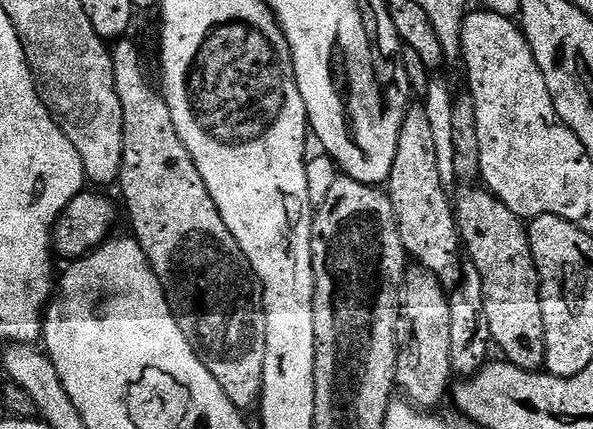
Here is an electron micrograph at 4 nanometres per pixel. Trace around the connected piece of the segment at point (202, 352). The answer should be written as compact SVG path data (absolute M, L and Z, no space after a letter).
M129 37L118 39L111 47L113 68L115 69L115 93L119 93L119 105L123 105L123 161L121 162L119 188L121 187L121 195L125 198L125 207L129 210L129 223L133 226L131 235L143 249L155 277L159 277L159 285L163 285L163 293L167 297L171 313L175 317L179 329L183 329L183 337L187 337L191 349L195 349L199 361L203 361L203 365L207 365L211 377L215 377L215 381L219 381L219 385L225 390L227 397L240 411L245 413L248 412L248 407L256 408L261 401L263 357L267 349L265 302L261 300L261 285L257 282L257 277L254 275L243 249L239 249L235 237L231 237L231 229L227 229L227 225L223 225L223 217L219 217L219 209L215 209L215 201L211 201L211 193L207 193L207 185L203 185L203 177L199 177L199 169L195 169L195 161L191 161L191 153L187 153L183 141L179 141L179 133L175 133L175 125L171 121L171 109L167 109L160 90L154 84L153 87L149 84L149 79L145 76L145 63L141 60L141 51L131 40L132 38Z

